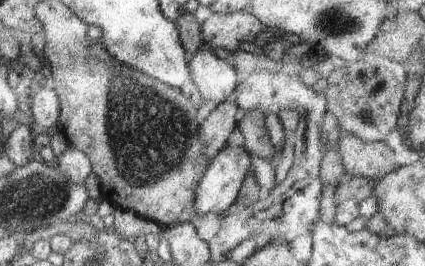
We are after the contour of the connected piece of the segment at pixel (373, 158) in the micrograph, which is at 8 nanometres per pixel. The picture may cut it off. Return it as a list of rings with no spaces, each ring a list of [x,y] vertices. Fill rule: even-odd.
[[[341,134],[339,151],[344,170],[352,178],[365,177],[378,182],[400,168],[395,153],[384,142],[366,143],[354,134]]]

